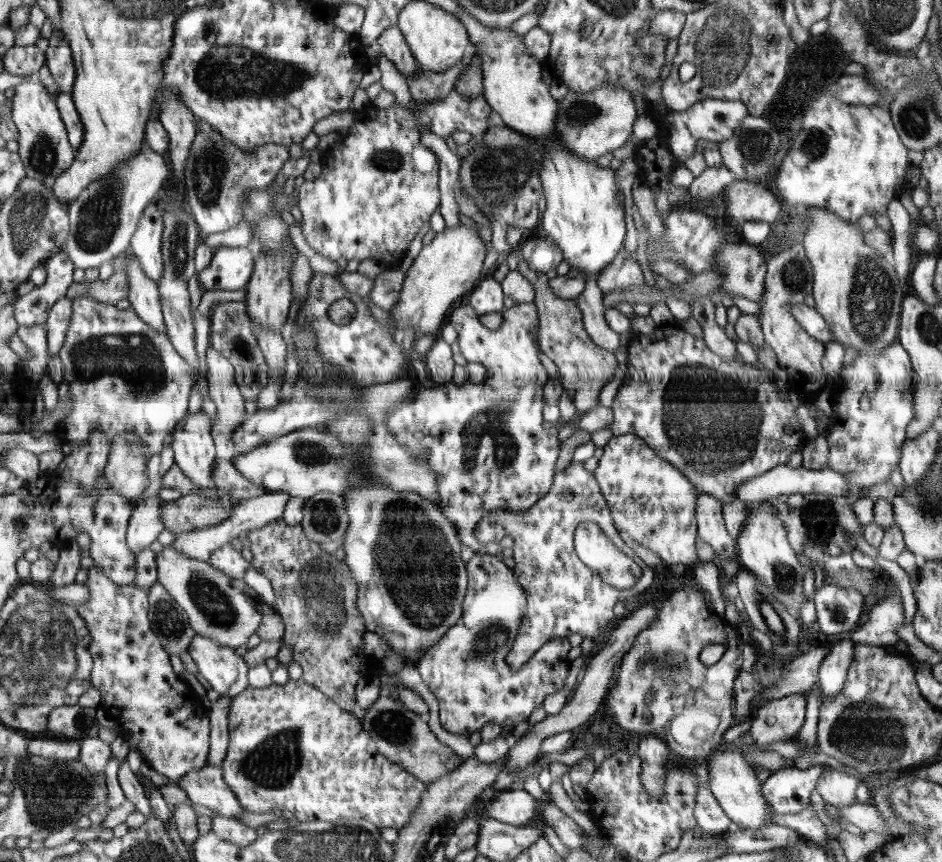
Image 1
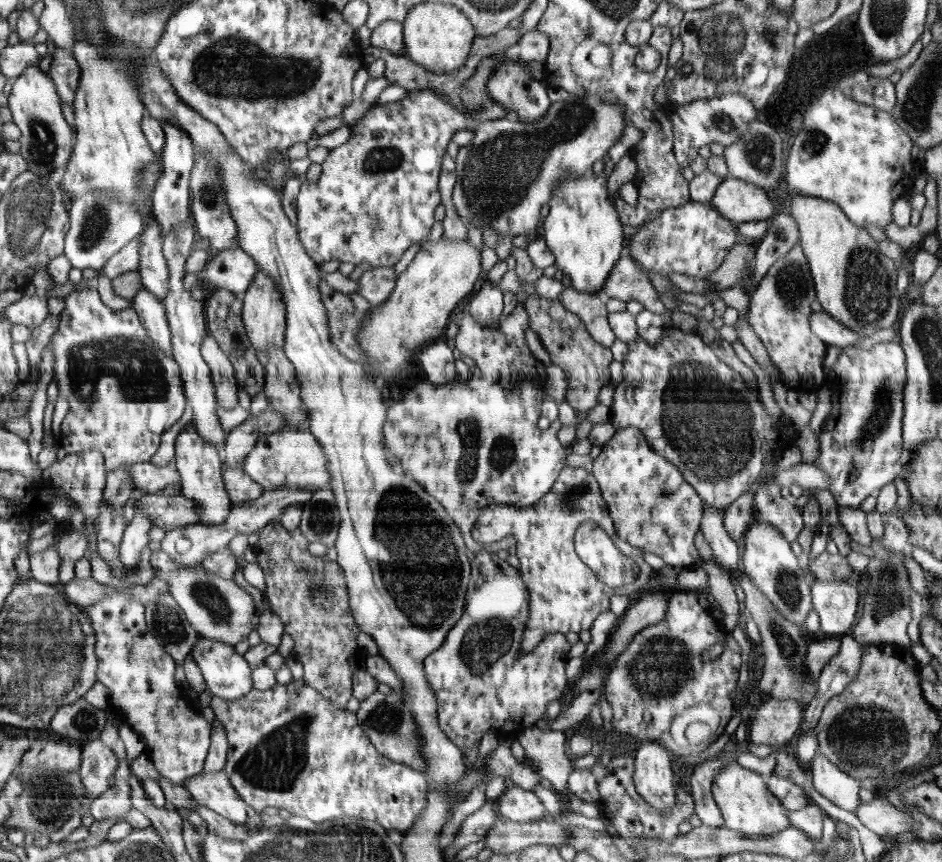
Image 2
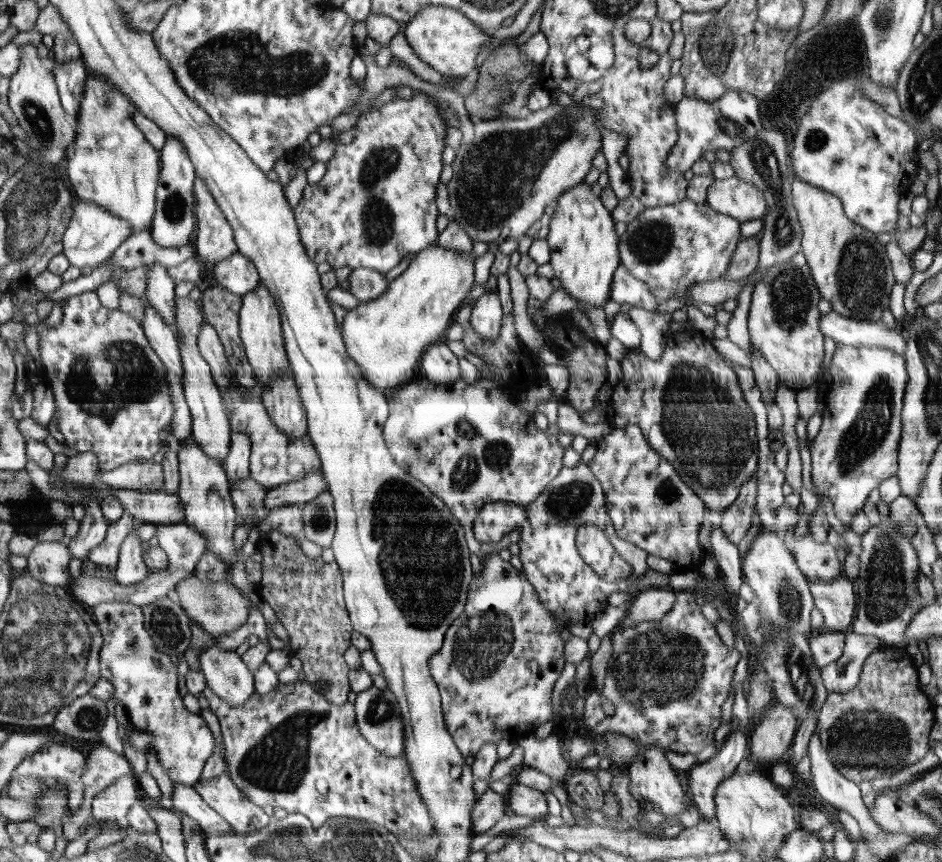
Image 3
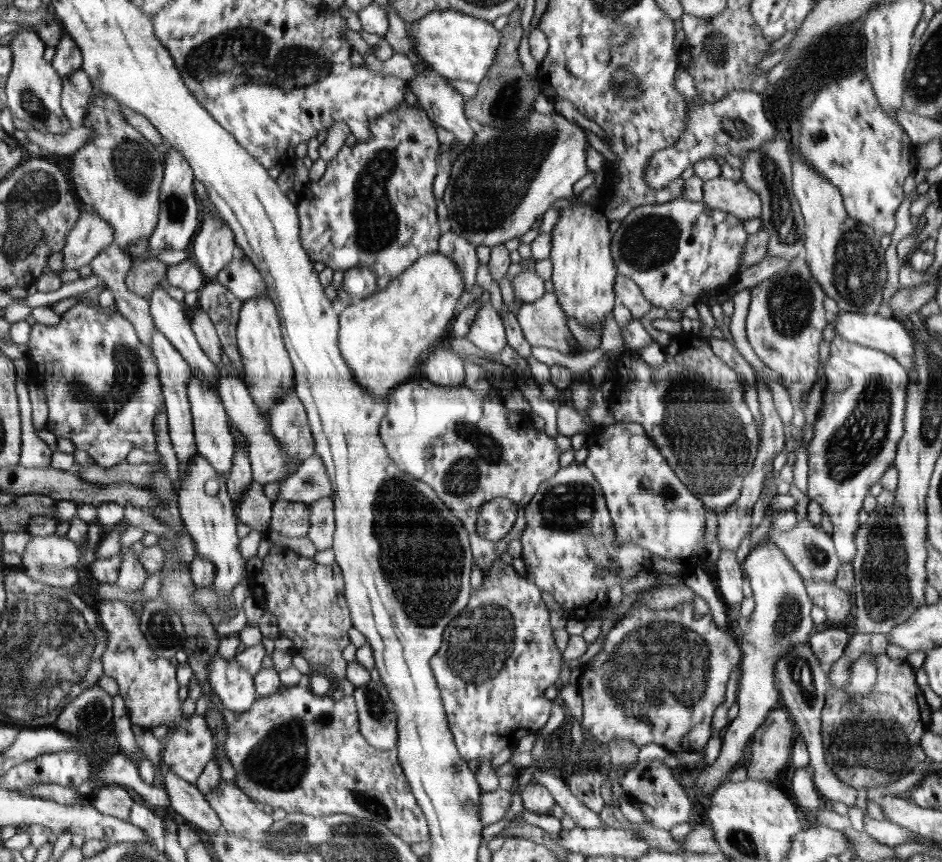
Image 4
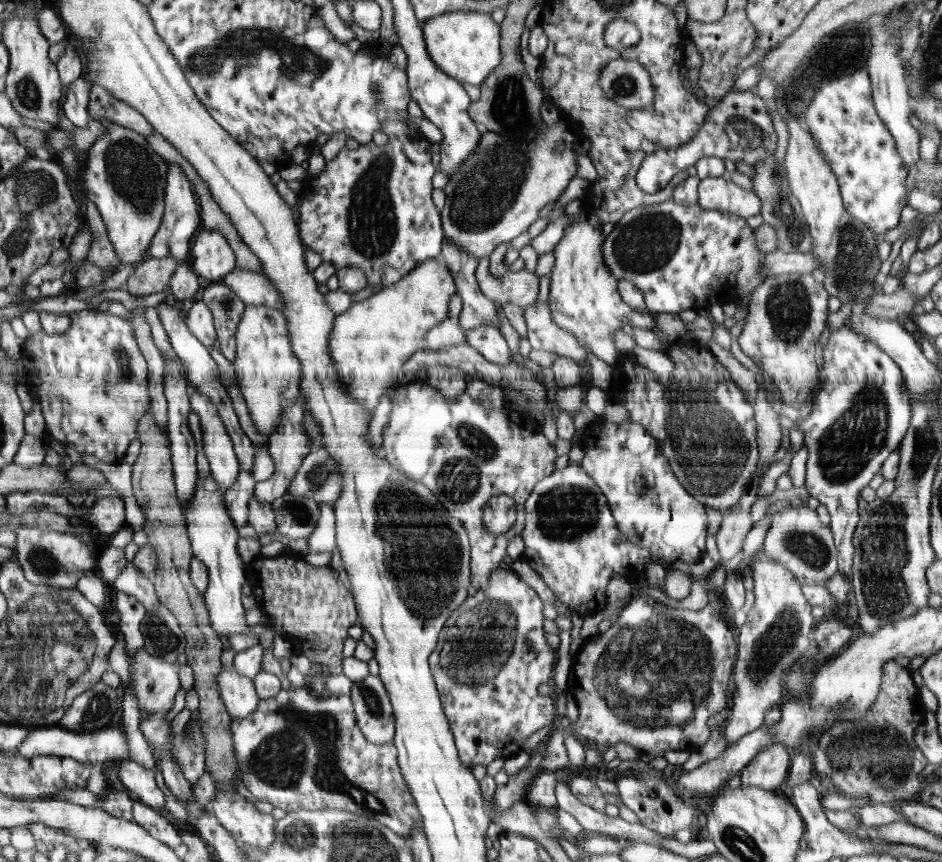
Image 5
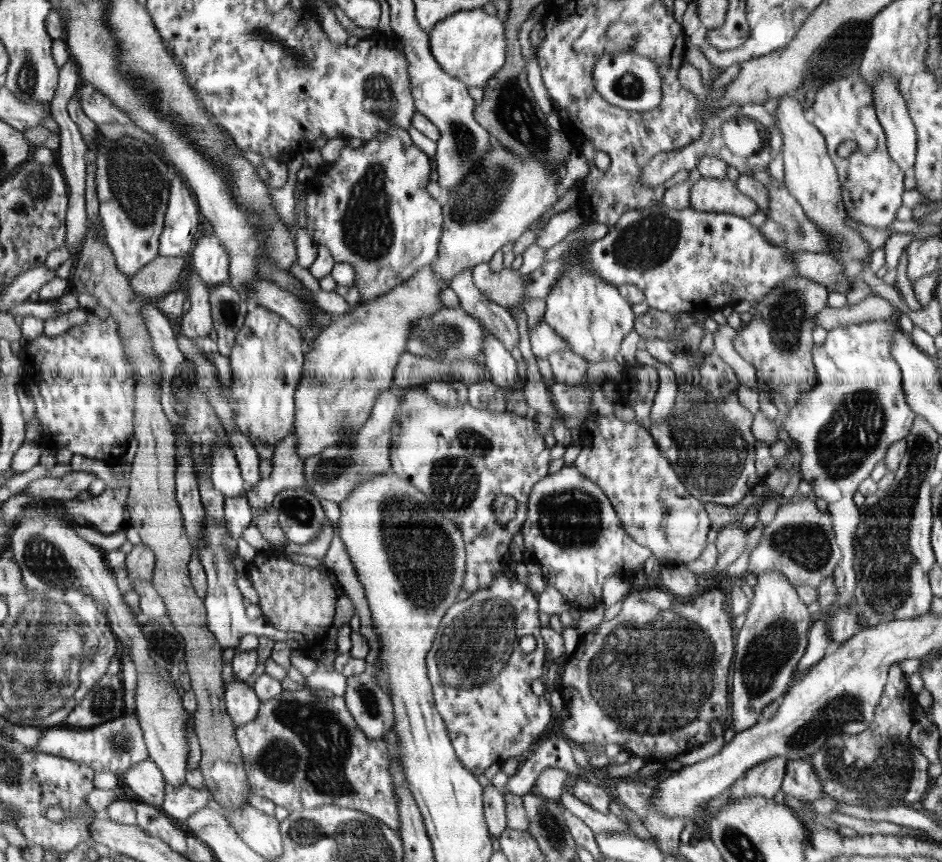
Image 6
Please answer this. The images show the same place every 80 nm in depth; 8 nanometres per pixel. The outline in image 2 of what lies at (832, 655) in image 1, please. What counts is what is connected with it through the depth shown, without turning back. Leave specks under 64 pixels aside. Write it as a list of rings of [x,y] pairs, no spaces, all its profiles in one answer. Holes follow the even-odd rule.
[[[844,634],[840,639],[840,651],[819,672],[819,689],[814,700],[804,710],[801,731],[815,728],[826,702],[833,696],[842,694],[848,683],[858,674],[865,645],[856,642],[852,637]]]

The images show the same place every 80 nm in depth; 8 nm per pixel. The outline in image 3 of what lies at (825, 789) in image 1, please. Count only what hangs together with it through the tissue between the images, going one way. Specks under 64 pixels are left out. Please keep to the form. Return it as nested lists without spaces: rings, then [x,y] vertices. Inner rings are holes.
[[[816,732],[812,733],[810,737],[807,755],[811,760],[811,787],[815,790],[819,800],[829,803],[838,810],[849,812],[859,822],[862,833],[882,834],[884,830],[882,830],[881,826],[872,818],[869,808],[866,807],[866,804],[862,801],[859,784],[852,782],[851,779],[844,778],[843,774],[840,774],[840,771],[836,770],[833,762],[829,759],[828,753],[822,746],[819,734]]]

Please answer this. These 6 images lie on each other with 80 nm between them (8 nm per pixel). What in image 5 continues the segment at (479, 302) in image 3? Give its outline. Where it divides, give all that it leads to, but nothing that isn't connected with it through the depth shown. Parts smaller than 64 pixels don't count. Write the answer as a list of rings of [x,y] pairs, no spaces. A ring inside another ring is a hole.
[[[481,324],[466,330],[467,342],[475,348],[488,362],[505,366],[511,363],[510,349],[498,326]]]

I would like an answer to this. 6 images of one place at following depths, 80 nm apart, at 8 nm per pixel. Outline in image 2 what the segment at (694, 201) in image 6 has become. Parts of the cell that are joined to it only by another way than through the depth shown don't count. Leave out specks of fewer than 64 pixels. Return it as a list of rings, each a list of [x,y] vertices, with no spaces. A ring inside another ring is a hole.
[[[734,177],[724,179],[710,201],[735,225],[762,219],[768,221],[776,212],[773,200],[763,187]]]

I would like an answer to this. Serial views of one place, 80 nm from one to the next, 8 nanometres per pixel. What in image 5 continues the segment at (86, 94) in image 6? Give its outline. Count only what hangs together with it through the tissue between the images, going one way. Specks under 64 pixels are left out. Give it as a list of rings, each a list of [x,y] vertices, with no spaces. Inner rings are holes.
[[[96,84],[92,85],[88,113],[94,120],[111,120],[124,128],[135,130],[145,137],[155,132],[144,115],[136,112],[134,108],[130,108],[124,102],[116,100],[112,94]]]

